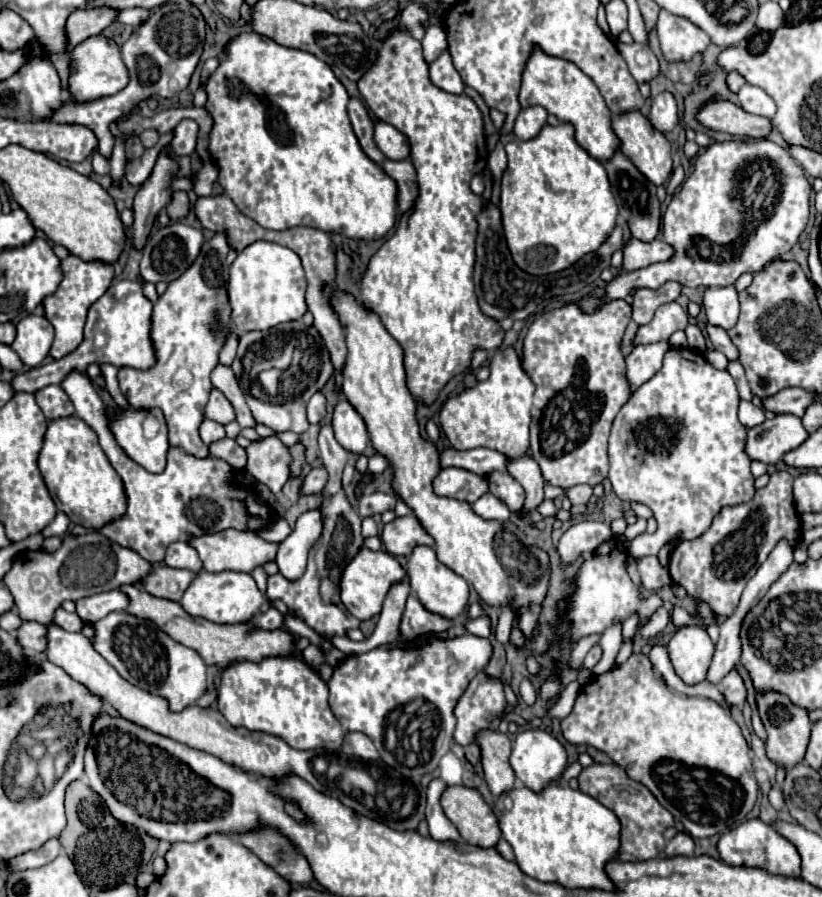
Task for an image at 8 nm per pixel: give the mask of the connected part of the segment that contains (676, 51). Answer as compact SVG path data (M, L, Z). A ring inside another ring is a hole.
M660 10L656 28L666 60L690 60L694 54L704 52L710 44L710 36L706 36L706 32L702 32L696 24L666 10Z

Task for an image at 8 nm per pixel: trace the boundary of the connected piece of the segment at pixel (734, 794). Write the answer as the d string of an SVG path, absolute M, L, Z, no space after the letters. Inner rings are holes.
M636 654L636 656L630 656L620 668L616 670L608 670L606 674L602 676L594 676L578 694L576 698L576 704L572 708L572 712L562 720L562 734L568 742L572 744L590 744L602 752L606 752L618 766L622 766L626 770L626 774L644 784L654 796L656 800L674 816L674 818L682 818L682 826L684 830L692 836L692 838L708 838L708 836L716 836L716 834L724 834L728 832L730 828L734 828L736 824L742 824L748 816L748 812L754 808L756 804L756 796L758 796L758 784L756 784L756 778L754 778L754 770L752 770L752 760L750 760L750 748L740 732L740 726L734 722L734 718L714 700L708 700L708 698L690 698L690 696L676 696L672 694L664 680L660 678L658 672L654 672L648 656L642 656L642 654Z

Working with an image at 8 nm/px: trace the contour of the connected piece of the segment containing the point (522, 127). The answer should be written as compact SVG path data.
M542 106L524 108L524 110L518 114L518 118L516 118L514 134L516 134L520 140L532 140L532 138L538 136L538 132L546 126L546 118L548 118L548 112L546 112Z

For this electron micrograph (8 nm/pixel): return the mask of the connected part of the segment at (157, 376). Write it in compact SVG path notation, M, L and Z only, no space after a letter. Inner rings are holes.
M216 234L212 240L204 242L200 256L190 266L190 270L186 270L180 278L170 282L166 292L162 296L158 296L158 300L154 302L152 328L150 328L150 340L152 340L154 356L156 356L154 366L148 368L148 370L136 370L136 368L120 368L118 370L120 390L126 396L128 404L134 410L160 408L164 412L164 418L166 418L166 424L168 424L168 430L170 430L170 446L182 448L186 454L196 456L196 458L208 458L210 456L208 446L202 444L202 440L200 440L198 428L204 422L204 408L206 408L206 402L208 402L208 394L214 388L212 382L210 382L210 374L216 368L218 354L220 354L224 342L228 340L228 336L232 332L232 320L230 320L232 310L228 306L228 294L226 294L228 268L222 268L228 250L230 250L230 246L228 246L224 234ZM178 368L188 368L192 372L192 384L184 392L178 392L172 384L172 378L174 378Z

